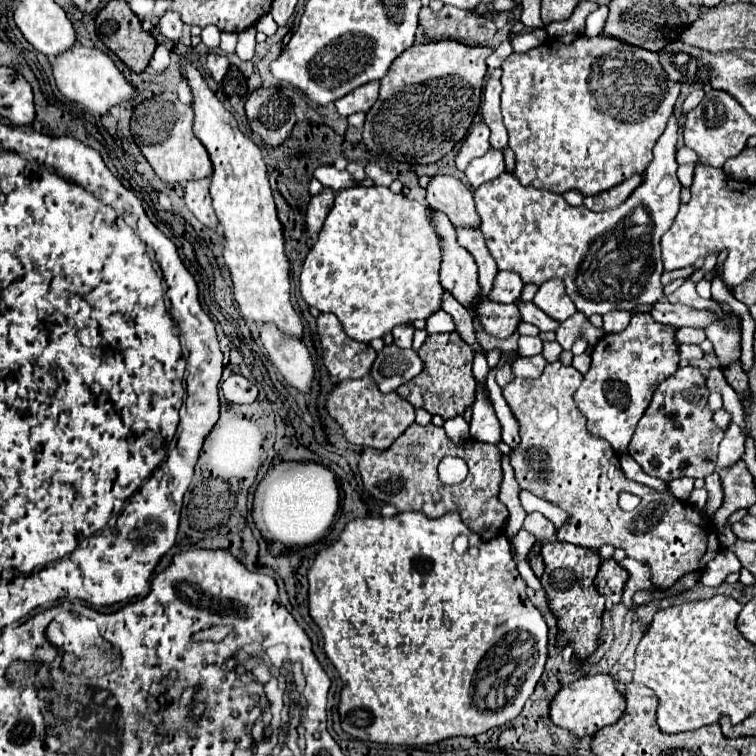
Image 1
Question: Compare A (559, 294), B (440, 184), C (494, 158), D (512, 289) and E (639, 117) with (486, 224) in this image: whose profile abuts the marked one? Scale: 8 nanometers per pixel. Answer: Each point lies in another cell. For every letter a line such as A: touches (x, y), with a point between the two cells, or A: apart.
A: touches (565, 290)
B: touches (476, 209)
C: touches (488, 180)
D: touches (514, 272)
E: touches (534, 187)

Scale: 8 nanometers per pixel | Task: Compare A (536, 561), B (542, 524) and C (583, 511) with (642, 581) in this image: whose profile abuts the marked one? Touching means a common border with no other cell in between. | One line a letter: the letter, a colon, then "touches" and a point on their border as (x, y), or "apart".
A: apart
B: apart
C: touches (647, 566)

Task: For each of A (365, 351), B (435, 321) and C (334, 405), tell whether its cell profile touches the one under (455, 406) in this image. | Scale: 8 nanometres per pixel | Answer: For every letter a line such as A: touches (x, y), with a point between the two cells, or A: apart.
A: apart
B: touches (441, 332)
C: touches (405, 400)

